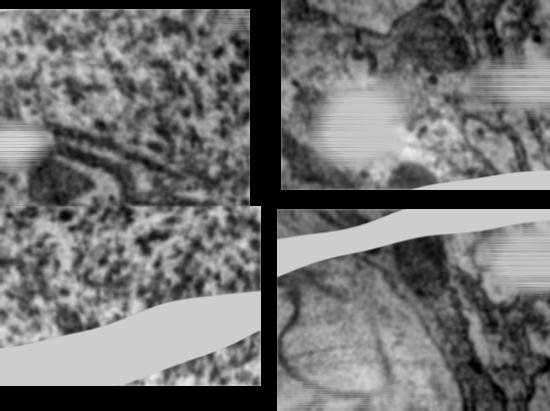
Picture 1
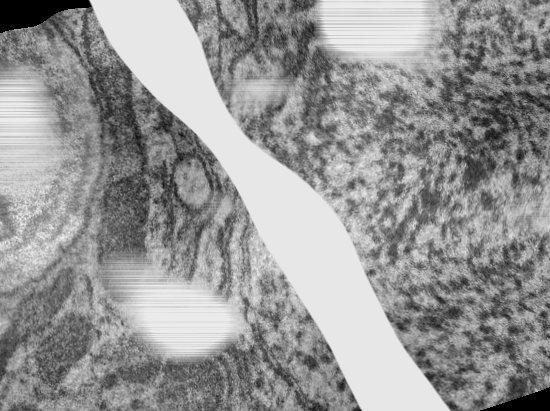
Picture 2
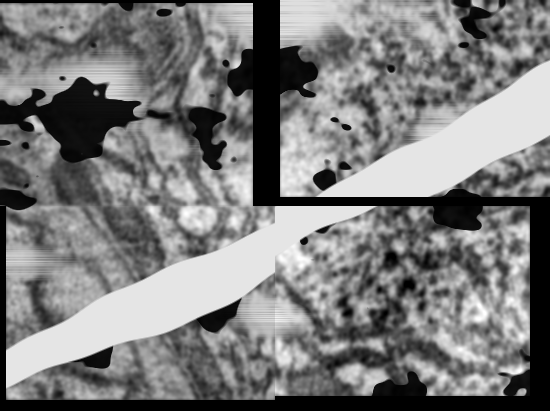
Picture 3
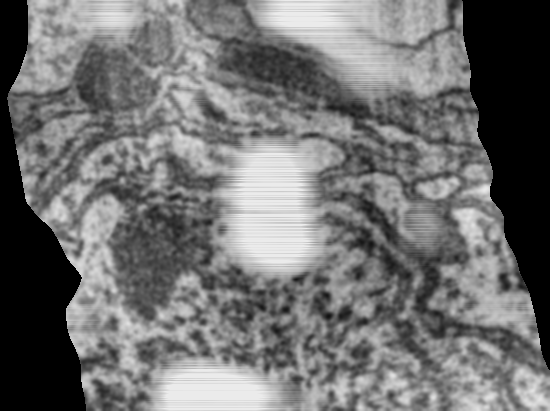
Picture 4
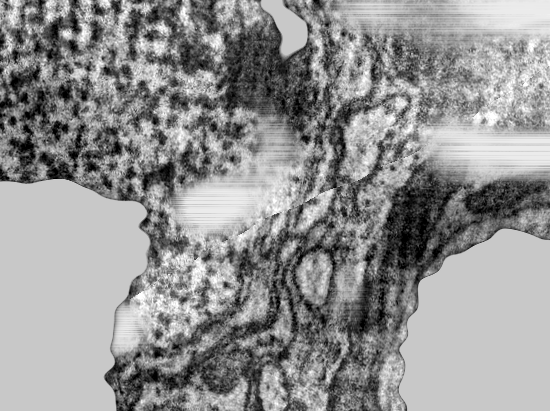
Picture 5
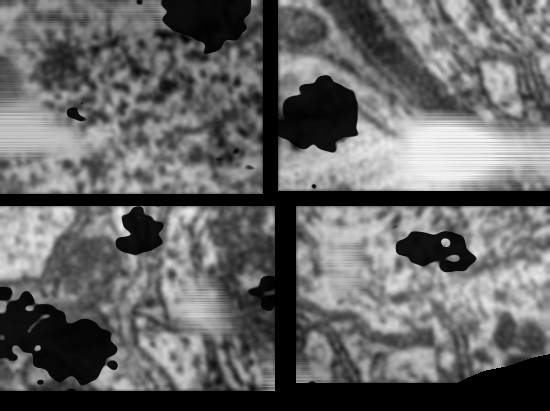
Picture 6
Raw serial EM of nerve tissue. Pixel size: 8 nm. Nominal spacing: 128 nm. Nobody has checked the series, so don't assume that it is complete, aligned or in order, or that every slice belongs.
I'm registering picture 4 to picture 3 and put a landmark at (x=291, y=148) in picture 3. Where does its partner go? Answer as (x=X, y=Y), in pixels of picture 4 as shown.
(x=222, y=249)

